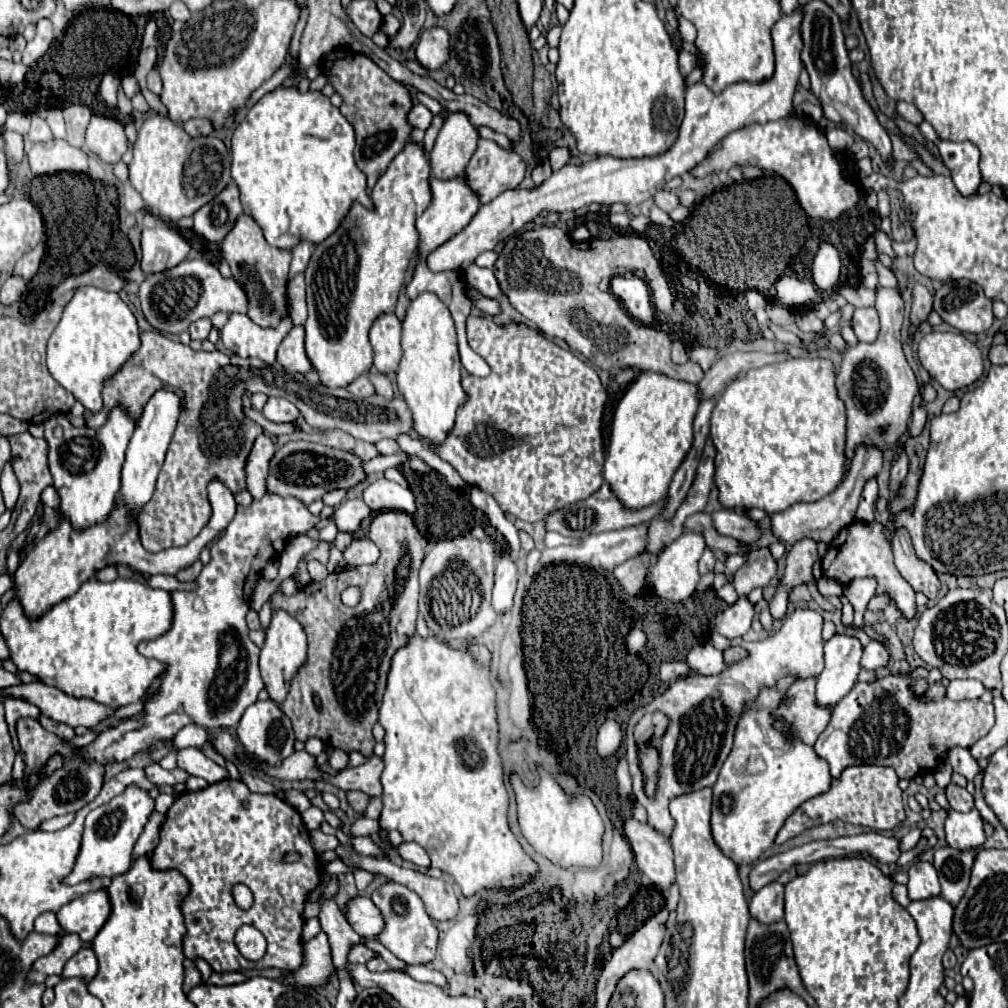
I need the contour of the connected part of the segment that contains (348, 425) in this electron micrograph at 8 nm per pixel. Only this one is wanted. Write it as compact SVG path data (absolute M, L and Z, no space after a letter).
M141 332L141 348L107 382L103 390L105 406L87 420L87 426L99 428L105 424L113 404L125 404L125 408L129 408L129 416L133 416L133 422L137 424L149 396L161 388L173 388L173 392L179 388L183 406L153 500L137 516L139 538L147 552L183 546L197 536L211 516L211 504L207 500L209 480L221 480L233 494L245 490L245 460L249 458L253 440L261 434L261 426L251 424L251 418L243 412L241 396L245 392L263 392L291 400L301 410L307 424L319 430L337 428L357 440L373 444L381 438L397 438L401 432L419 438L411 428L411 414L401 396L387 402L375 394L367 400L365 410L365 400L355 400L349 390L309 384L303 374L289 374L277 362L267 366L257 358L243 360L235 354L223 354L219 350L195 352L159 332Z

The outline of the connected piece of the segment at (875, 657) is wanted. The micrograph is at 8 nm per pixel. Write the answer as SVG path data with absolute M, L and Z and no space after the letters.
M869 642L863 648L863 658L861 658L861 668L865 670L877 670L887 666L889 662L889 652L881 642Z

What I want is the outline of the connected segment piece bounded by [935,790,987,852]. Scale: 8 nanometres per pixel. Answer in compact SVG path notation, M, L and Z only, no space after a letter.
M939 790L935 794L935 802L947 810L947 820L945 820L945 840L949 848L955 848L959 852L973 850L985 842L985 832L983 832L983 820L979 812L973 808L971 812L955 812L949 808L945 794Z

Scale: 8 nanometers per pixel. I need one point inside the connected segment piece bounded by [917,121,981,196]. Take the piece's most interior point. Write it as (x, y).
(962, 158)

